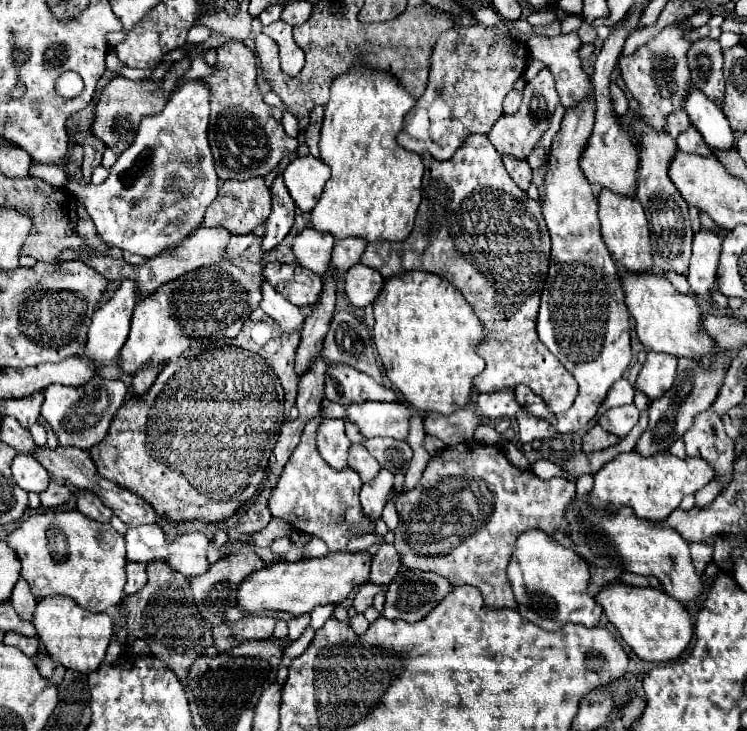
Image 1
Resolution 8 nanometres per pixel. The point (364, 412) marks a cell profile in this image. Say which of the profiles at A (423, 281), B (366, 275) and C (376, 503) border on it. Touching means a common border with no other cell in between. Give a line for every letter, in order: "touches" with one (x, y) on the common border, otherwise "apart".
A: touches (408, 404)
B: apart
C: apart

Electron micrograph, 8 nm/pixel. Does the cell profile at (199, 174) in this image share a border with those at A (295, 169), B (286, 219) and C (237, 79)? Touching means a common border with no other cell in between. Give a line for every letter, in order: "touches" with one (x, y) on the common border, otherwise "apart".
A: apart
B: apart
C: touches (207, 129)

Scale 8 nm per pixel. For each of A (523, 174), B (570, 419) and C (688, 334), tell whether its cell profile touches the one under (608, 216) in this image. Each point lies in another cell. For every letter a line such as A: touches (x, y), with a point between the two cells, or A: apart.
A: apart
B: touches (602, 235)
C: touches (635, 271)

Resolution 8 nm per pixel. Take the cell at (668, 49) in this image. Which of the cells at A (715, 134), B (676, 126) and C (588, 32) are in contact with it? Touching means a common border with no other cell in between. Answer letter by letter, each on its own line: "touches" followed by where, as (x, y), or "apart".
A: touches (685, 94)
B: touches (668, 115)
C: apart

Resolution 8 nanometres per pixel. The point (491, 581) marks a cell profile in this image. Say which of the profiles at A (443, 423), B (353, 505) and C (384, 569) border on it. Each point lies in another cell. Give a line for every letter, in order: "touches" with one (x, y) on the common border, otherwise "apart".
A: touches (459, 443)
B: apart
C: touches (398, 554)

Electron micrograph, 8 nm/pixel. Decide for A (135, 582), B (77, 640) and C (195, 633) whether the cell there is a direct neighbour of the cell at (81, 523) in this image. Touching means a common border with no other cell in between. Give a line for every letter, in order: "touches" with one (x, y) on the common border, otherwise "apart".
A: touches (125, 578)
B: touches (75, 603)
C: touches (117, 604)

